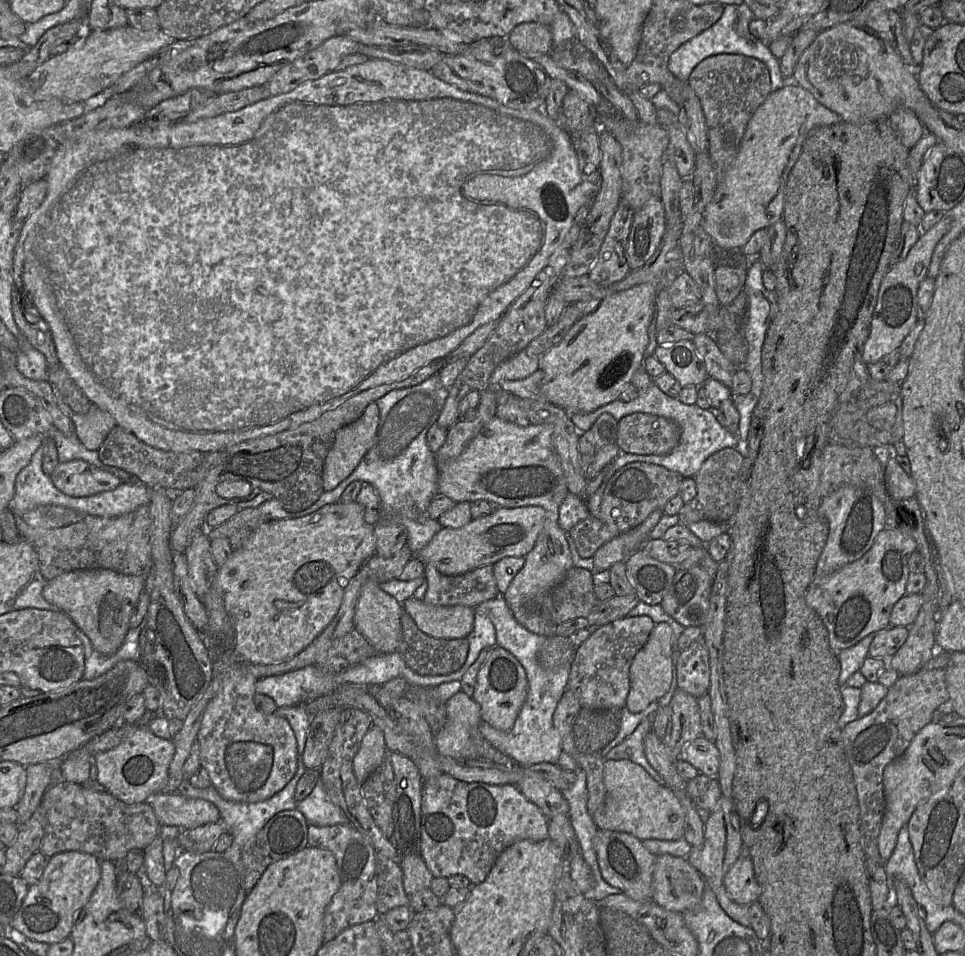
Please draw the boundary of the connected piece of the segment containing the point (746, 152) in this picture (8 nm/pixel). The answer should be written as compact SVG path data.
M788 82L779 90L771 92L749 119L734 161L722 181L717 182L714 194L705 207L704 229L713 243L723 250L737 252L754 232L782 219L788 176L802 152L806 136L817 126L840 121L843 121L840 115L820 104L808 90L795 82Z

